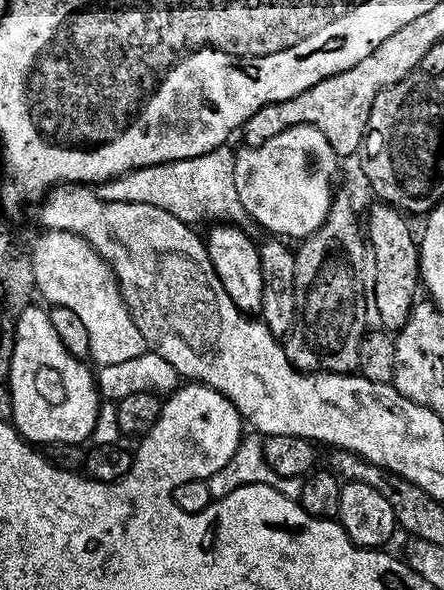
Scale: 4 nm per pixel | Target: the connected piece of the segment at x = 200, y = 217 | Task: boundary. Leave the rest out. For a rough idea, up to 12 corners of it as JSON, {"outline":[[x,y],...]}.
{"outline":[[232,148],[102,184],[190,227],[241,223]]}

